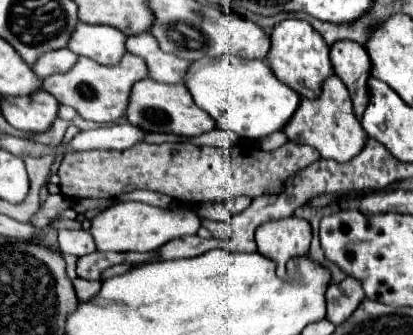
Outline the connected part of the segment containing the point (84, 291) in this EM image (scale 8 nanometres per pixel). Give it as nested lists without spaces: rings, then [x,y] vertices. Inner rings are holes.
[[[76,278],[72,284],[74,284],[78,300],[90,300],[102,286],[100,282],[92,282],[92,280],[84,280],[84,278]]]

